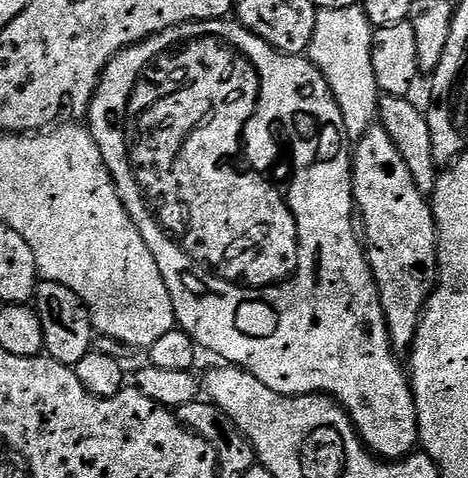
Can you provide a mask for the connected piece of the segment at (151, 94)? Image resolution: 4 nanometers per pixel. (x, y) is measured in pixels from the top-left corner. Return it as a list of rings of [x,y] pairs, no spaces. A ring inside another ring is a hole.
[[[224,18],[178,24],[123,48],[105,66],[87,108],[85,120],[91,137],[105,158],[109,174],[117,186],[117,194],[129,218],[133,218],[133,226],[141,230],[141,238],[145,238],[145,246],[149,246],[149,252],[157,262],[157,270],[161,270],[161,278],[165,278],[165,286],[169,286],[176,325],[194,336],[200,349],[208,348],[213,355],[223,359],[220,361],[244,368],[277,394],[322,394],[338,400],[350,414],[360,440],[376,457],[388,462],[402,460],[412,455],[419,444],[417,406],[408,373],[404,365],[403,368],[399,365],[400,357],[391,346],[379,287],[375,284],[371,261],[357,231],[357,205],[351,182],[353,141],[345,130],[345,118],[341,118],[341,110],[325,78],[311,65],[310,60],[303,56],[286,56],[242,24],[231,22]],[[246,60],[259,71],[257,80],[261,85],[259,102],[243,133],[246,163],[255,170],[273,167],[284,140],[291,151],[292,162],[299,167],[291,180],[291,189],[285,192],[299,231],[299,267],[289,282],[269,288],[232,284],[230,280],[222,280],[206,267],[196,264],[178,240],[159,224],[159,217],[149,203],[144,185],[142,188],[135,177],[139,168],[146,166],[147,160],[159,160],[166,152],[174,154],[183,149],[183,143],[191,131],[211,115],[211,109],[217,102],[216,96],[211,94],[217,93],[226,82],[227,75]]]

